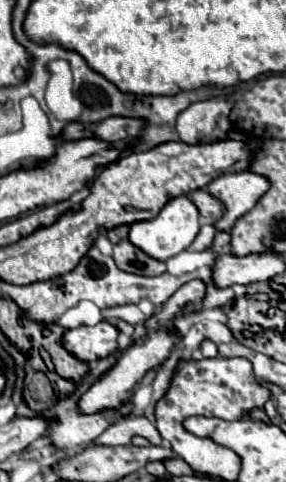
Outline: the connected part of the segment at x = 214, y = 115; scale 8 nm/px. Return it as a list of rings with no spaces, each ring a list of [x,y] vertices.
[[[230,96],[190,104],[176,120],[180,140],[184,144],[208,144],[224,140],[226,132],[230,130],[228,114],[232,106]]]

